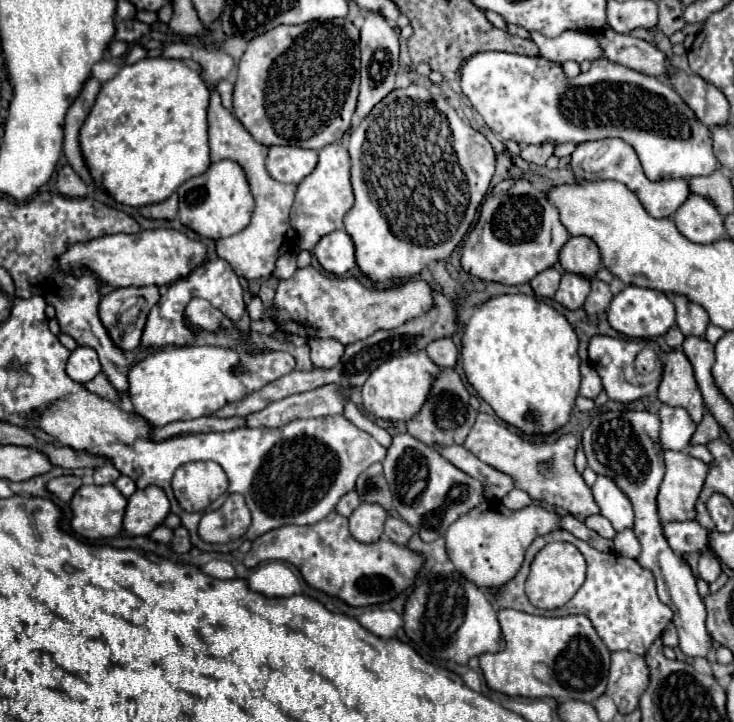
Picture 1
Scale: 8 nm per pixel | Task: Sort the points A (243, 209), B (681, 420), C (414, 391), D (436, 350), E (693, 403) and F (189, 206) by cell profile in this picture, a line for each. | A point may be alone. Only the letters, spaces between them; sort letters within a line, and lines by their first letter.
A F
B
C
D
E

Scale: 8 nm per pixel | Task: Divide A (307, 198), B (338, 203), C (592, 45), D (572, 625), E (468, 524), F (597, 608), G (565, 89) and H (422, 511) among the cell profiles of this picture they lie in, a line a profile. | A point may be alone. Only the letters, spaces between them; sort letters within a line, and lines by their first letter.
A B
C
D
E
F
G
H

